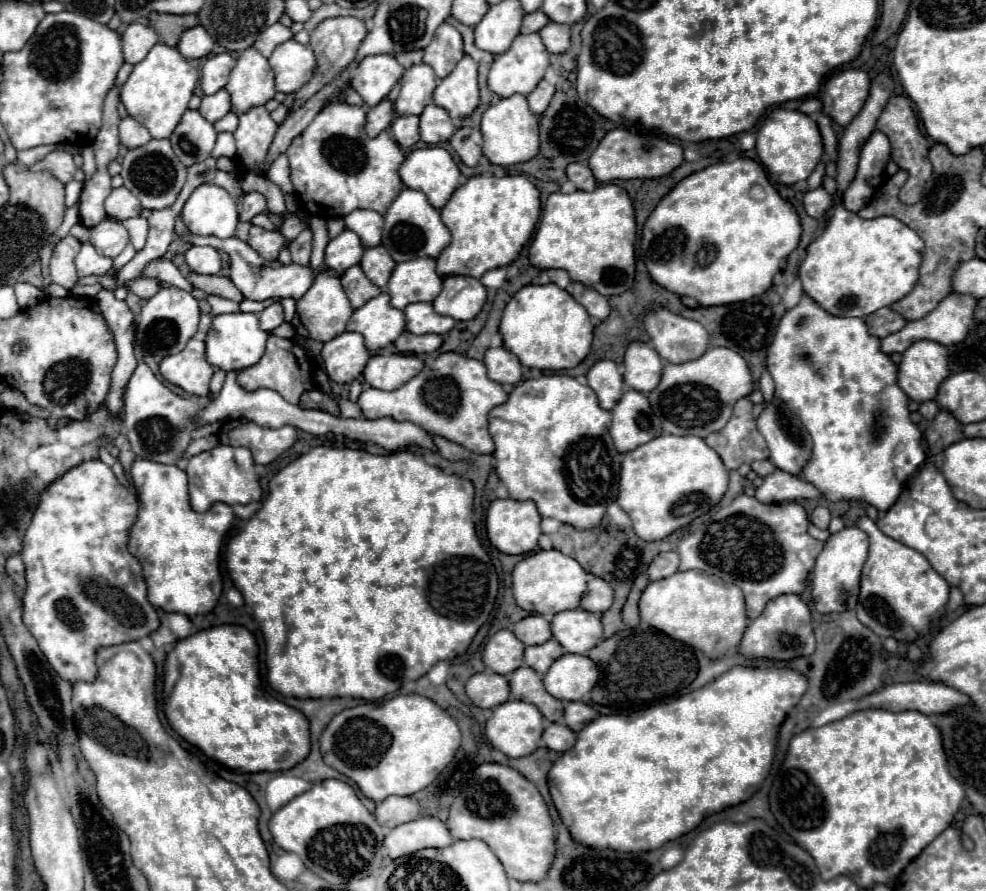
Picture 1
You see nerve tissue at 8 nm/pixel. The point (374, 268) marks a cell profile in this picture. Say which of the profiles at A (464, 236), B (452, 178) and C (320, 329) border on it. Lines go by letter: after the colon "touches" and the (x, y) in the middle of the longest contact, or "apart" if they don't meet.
A: apart
B: apart
C: apart

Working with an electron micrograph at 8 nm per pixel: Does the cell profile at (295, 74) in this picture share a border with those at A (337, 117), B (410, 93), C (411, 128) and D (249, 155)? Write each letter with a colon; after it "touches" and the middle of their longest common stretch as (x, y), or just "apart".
A: apart
B: apart
C: apart
D: apart

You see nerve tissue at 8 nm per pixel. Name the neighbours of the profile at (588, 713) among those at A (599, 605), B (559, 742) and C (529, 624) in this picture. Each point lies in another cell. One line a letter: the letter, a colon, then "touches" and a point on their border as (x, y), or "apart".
A: apart
B: touches (569, 727)
C: apart

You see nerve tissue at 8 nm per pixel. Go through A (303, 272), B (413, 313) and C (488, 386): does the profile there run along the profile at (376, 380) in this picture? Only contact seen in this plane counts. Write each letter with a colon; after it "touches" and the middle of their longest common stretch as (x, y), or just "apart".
A: apart
B: apart
C: touches (397, 387)

